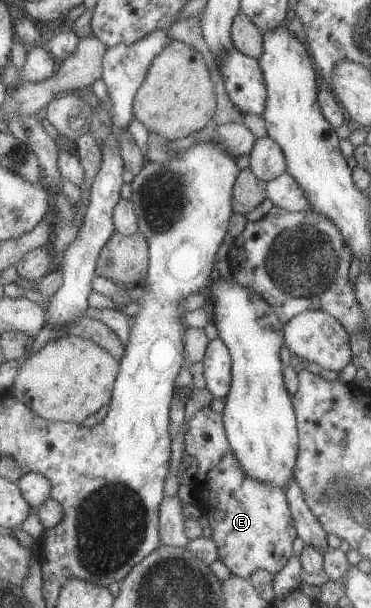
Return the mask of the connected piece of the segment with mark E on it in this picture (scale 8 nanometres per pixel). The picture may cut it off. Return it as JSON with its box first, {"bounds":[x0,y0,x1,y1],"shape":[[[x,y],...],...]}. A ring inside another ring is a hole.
{"bounds":[183,406,297,580],"shape":[[[209,406],[199,409],[187,421],[183,449],[196,461],[196,474],[191,483],[193,493],[199,503],[198,507],[205,512],[208,525],[212,529],[211,539],[217,546],[219,561],[229,569],[231,575],[244,580],[247,580],[255,570],[277,573],[292,555],[291,543],[297,536],[284,489],[253,479],[242,472],[227,443],[222,414],[212,411]]]}

